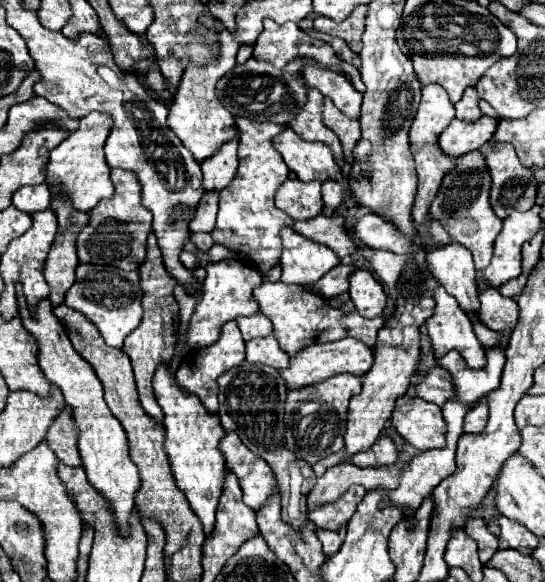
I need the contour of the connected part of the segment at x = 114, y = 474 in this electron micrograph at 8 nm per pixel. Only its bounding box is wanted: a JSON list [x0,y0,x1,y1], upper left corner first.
[17,283,141,537]

